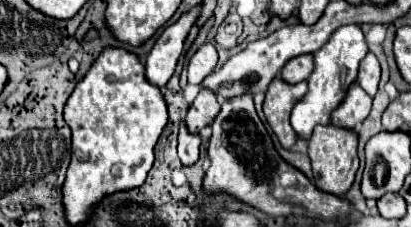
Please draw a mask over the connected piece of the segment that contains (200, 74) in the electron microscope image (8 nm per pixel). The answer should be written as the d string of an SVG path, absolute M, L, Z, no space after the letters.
M211 42L203 44L189 62L189 68L187 68L189 84L201 84L201 80L215 70L217 60L219 60L217 58L217 48Z

